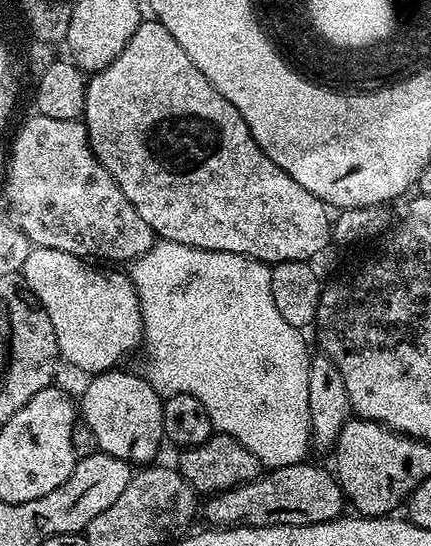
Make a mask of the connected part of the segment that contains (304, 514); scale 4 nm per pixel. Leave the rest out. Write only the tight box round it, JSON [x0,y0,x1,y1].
[201,463,345,527]

